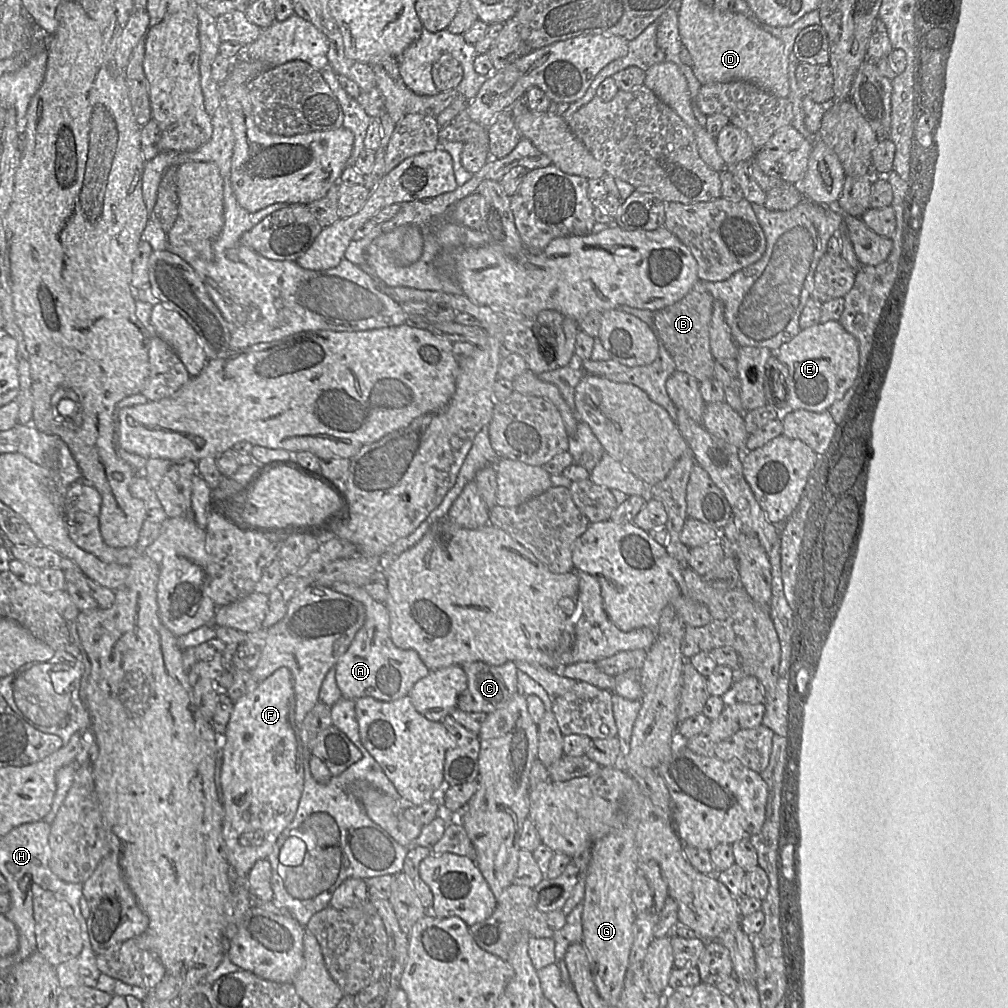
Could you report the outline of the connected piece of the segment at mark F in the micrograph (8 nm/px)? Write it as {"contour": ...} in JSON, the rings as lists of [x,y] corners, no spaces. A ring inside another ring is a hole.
{"contour":[[[287,667],[277,669],[271,676],[258,683],[256,689],[234,702],[226,731],[217,737],[222,764],[220,784],[224,818],[222,833],[227,860],[235,873],[246,880],[255,863],[268,859],[279,835],[294,819],[304,789],[306,748],[303,746],[295,714],[293,677]]]}

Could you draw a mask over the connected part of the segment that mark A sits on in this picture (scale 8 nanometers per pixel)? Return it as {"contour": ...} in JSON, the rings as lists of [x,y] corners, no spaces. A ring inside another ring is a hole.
{"contour":[[[337,582],[331,588],[361,602],[366,612],[363,626],[335,665],[335,679],[342,697],[353,700],[372,697],[391,702],[407,696],[416,682],[431,671],[415,650],[400,649],[393,643],[390,636],[390,616],[385,604],[374,600],[363,587]]]}

